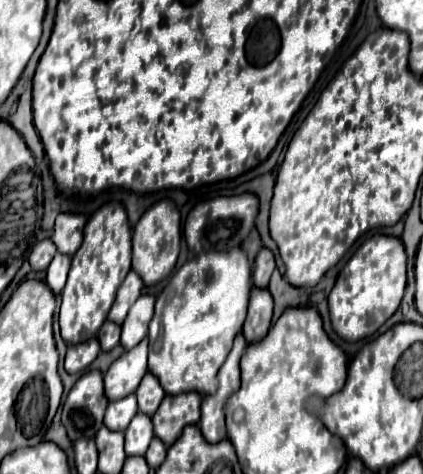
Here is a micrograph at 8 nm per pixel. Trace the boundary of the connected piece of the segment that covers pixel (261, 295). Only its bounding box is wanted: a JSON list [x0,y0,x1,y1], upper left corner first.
[242,288,272,342]

